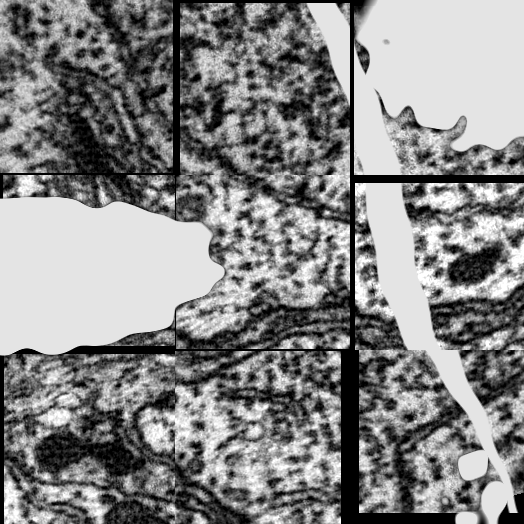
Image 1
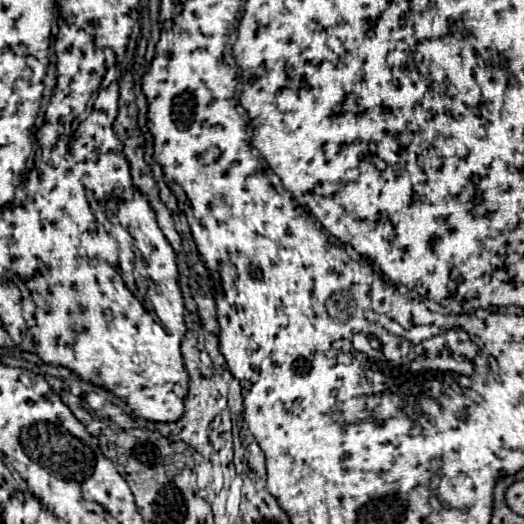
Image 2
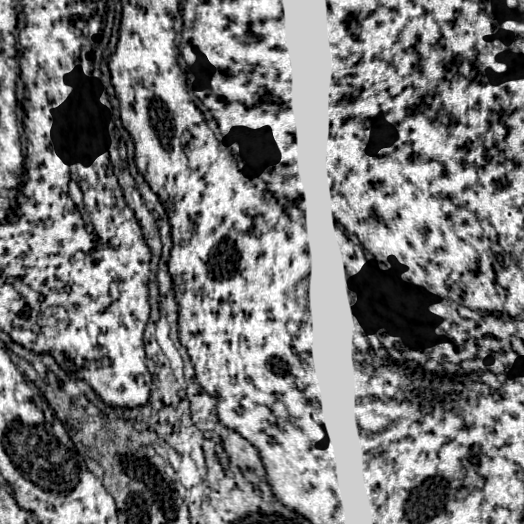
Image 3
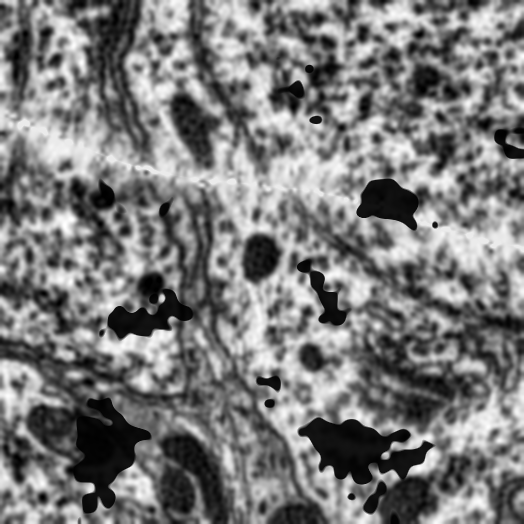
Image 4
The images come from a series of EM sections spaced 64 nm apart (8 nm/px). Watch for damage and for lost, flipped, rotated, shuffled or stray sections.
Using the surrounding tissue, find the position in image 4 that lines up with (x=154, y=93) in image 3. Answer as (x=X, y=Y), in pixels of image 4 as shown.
(x=177, y=84)

